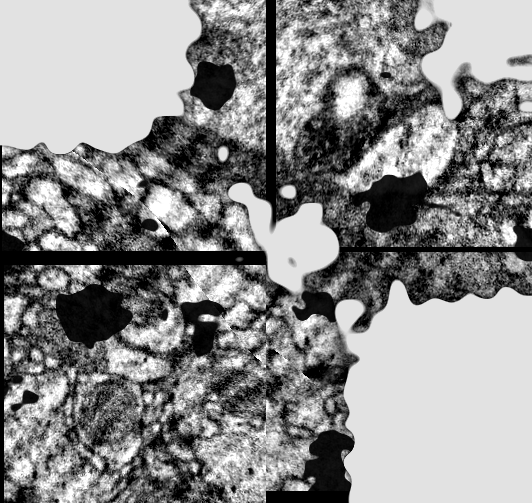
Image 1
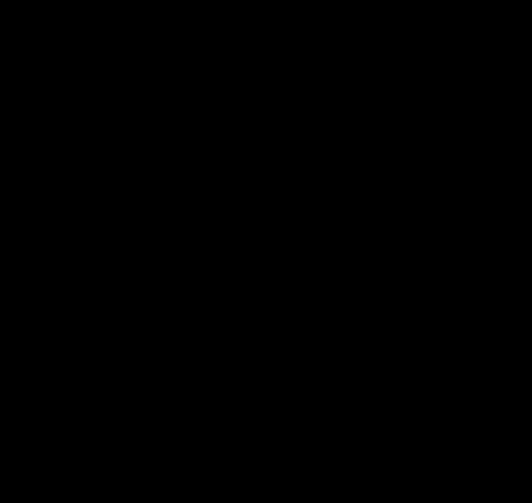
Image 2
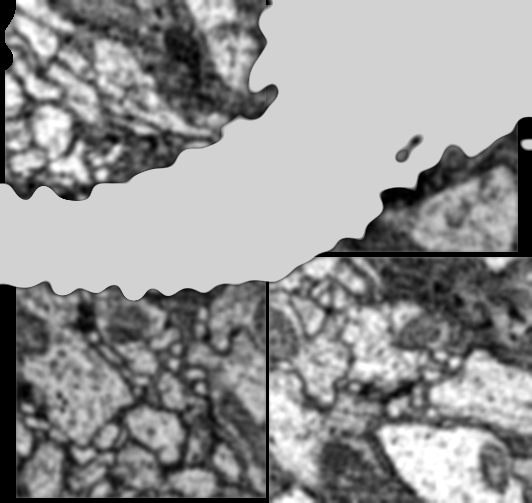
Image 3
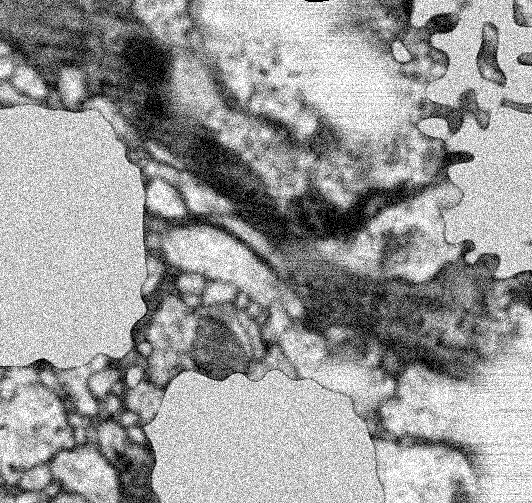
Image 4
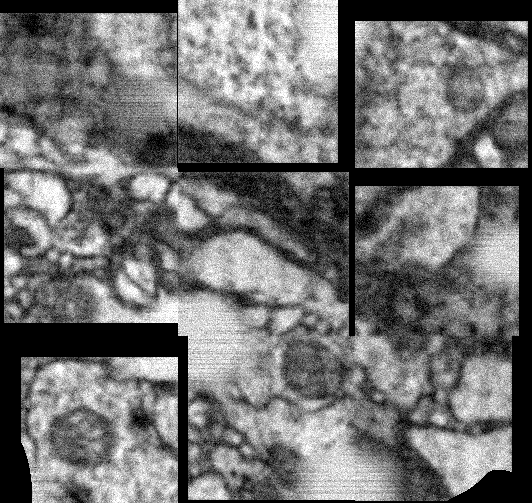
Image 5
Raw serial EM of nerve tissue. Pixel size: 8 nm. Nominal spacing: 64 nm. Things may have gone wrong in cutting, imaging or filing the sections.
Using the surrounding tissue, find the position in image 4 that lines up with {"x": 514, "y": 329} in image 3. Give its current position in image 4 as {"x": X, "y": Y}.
{"x": 441, "y": 330}

